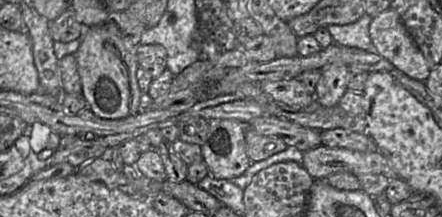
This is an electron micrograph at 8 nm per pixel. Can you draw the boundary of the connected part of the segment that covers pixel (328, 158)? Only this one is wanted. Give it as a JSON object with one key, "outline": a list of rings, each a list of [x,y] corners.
{"outline":[[[319,145],[303,153],[302,166],[314,180],[326,180],[329,175],[337,172],[350,172],[357,177],[361,190],[372,198],[383,193],[390,182],[398,178],[387,158],[379,150],[358,152]]]}

